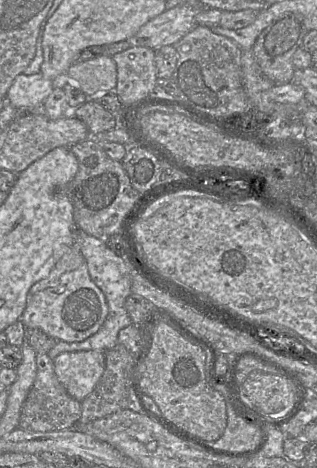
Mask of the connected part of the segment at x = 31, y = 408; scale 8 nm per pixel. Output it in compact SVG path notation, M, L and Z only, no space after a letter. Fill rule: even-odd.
M37 354L37 374L20 412L19 428L47 432L68 429L79 423L81 402L71 397L54 372L53 360L48 354Z

